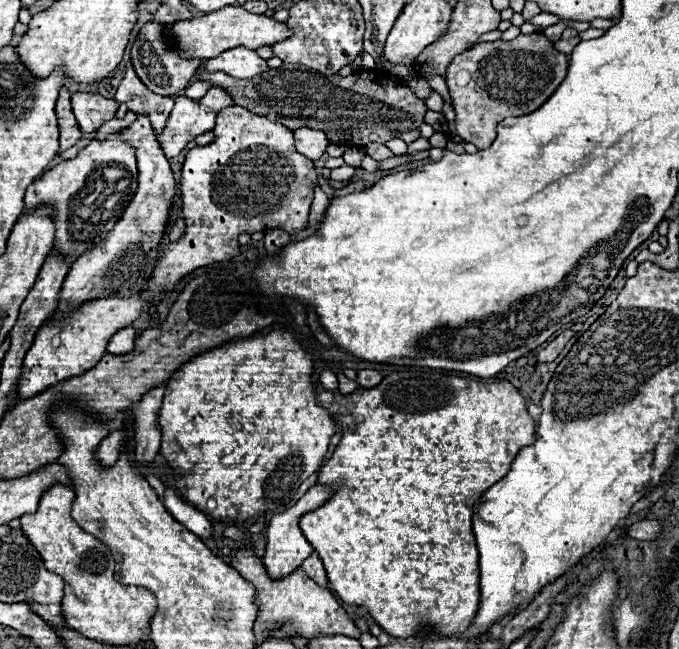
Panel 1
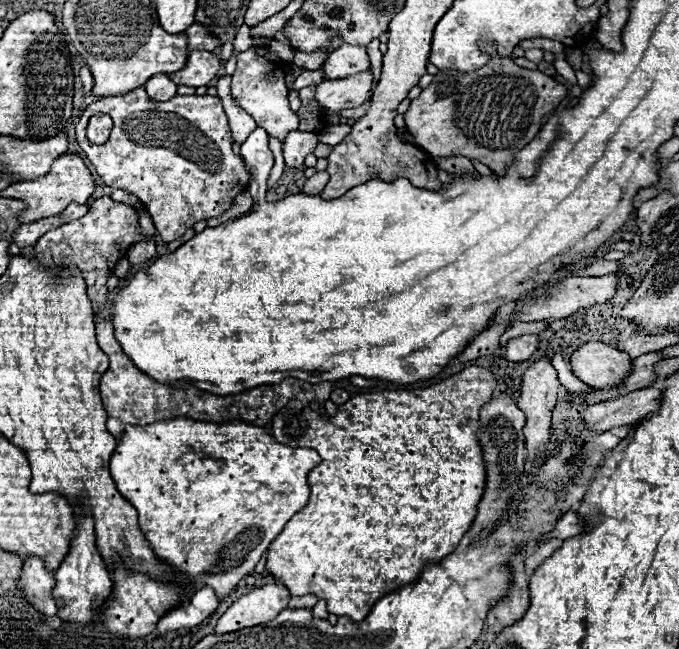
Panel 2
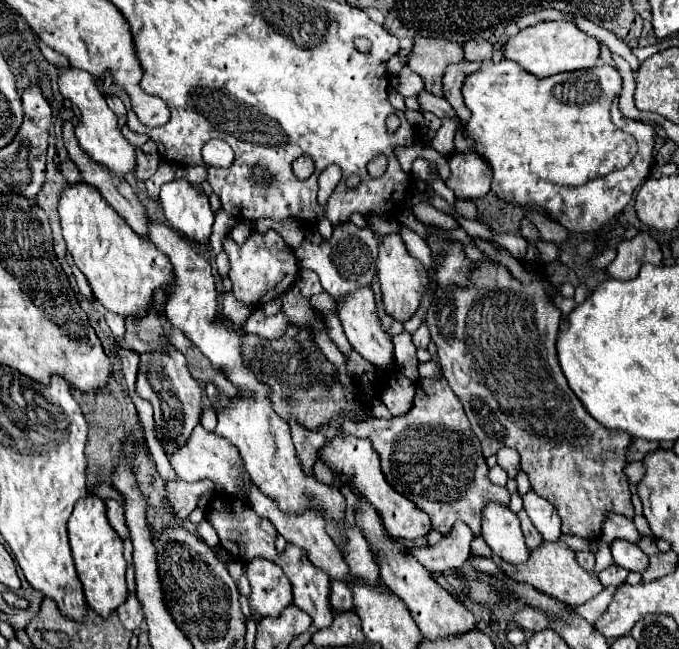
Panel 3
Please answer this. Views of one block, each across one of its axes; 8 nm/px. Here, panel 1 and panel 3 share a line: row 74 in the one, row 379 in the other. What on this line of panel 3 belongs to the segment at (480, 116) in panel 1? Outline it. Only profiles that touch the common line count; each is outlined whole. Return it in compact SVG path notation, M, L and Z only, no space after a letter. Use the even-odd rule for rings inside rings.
M490 260L472 262L468 278L470 286L438 286L430 298L426 324L432 342L438 348L442 374L462 400L484 456L490 456L490 444L500 444L500 440L504 446L514 446L520 452L520 464L530 478L532 490L556 508L562 520L562 534L598 540L602 524L610 514L622 514L630 520L634 518L628 478L624 474L632 438L626 436L626 432L610 432L608 428L602 428L570 390L556 358L556 334L562 312L550 300L544 288L544 278L522 284L506 266ZM458 372L466 380L458 382Z

